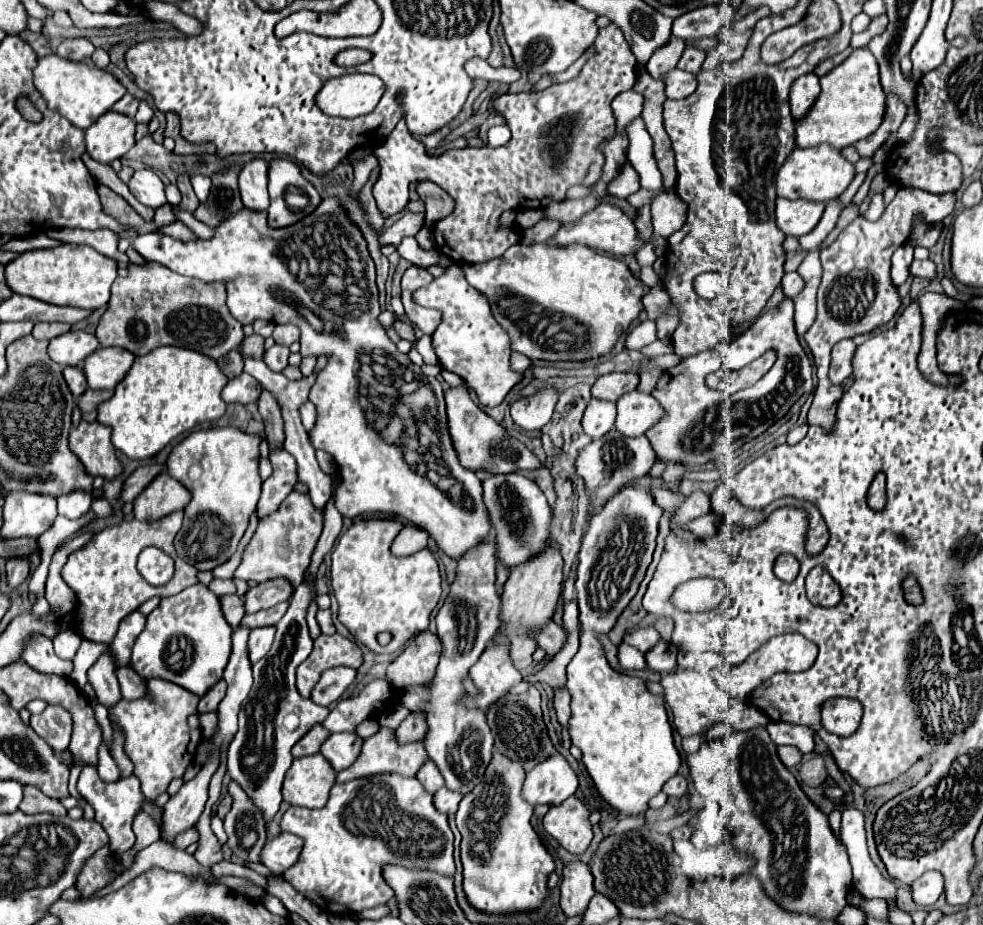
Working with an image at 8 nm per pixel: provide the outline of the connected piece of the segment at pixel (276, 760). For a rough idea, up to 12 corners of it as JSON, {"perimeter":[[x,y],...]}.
{"perimeter":[[293,592],[229,744],[227,772],[271,820],[291,746],[329,708],[301,698],[295,670],[311,654]]}

